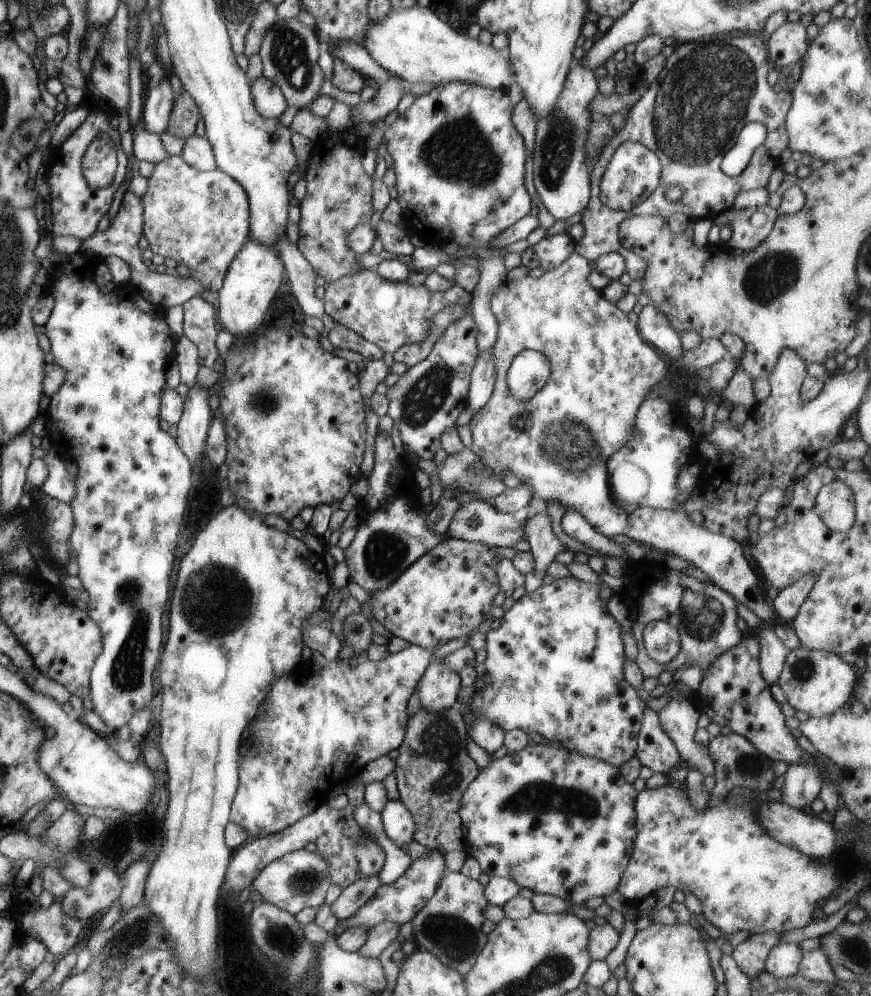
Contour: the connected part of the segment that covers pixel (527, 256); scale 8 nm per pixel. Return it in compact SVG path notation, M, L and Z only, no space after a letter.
M564 231L559 234L546 235L535 245L529 245L521 252L520 264L530 270L558 268L558 265L574 252L575 242L567 231Z

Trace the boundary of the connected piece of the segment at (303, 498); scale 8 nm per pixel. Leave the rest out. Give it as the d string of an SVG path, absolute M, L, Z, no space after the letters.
M274 324L265 331L263 336L254 338L252 345L231 346L228 352L228 357L224 364L224 372L222 372L224 376L220 380L222 386L219 395L217 395L220 407L212 420L218 415L225 420L225 430L228 436L227 457L225 459L229 468L227 475L228 486L236 495L235 503L244 510L256 511L262 516L278 514L278 516L282 516L290 522L294 516L301 514L303 508L314 508L322 503L330 505L331 502L337 500L342 501L346 493L350 491L351 486L363 477L363 473L360 471L360 464L362 464L365 449L365 398L359 389L358 373L350 372L348 361L334 355L334 353L326 352L318 340L319 337L312 340L307 338L302 333L302 330L286 332L286 330Z

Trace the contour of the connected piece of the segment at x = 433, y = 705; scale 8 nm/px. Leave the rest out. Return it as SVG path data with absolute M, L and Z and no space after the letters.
M432 660L417 687L422 707L429 711L442 710L458 702L461 678L454 669Z

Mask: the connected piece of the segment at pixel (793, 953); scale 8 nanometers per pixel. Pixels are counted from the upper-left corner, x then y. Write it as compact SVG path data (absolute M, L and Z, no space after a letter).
M779 942L769 952L765 962L765 970L774 978L785 979L799 974L799 962L804 951L796 943Z

